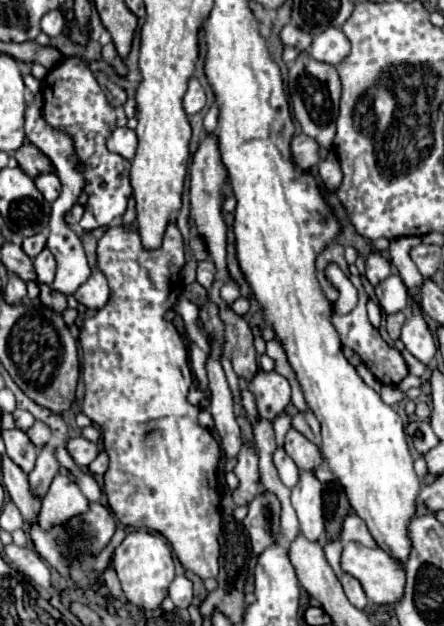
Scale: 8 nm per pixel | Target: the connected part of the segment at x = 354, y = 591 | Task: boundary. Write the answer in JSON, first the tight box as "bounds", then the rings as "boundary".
{"bounds":[340,574,368,610],"boundary":[[[342,574],[342,576],[340,576],[340,584],[344,586],[344,592],[346,592],[348,600],[350,600],[358,610],[364,610],[366,604],[368,604],[368,600],[366,600],[366,594],[364,594],[360,582],[356,582],[356,578],[352,578],[352,576],[348,576],[348,574]]]}

